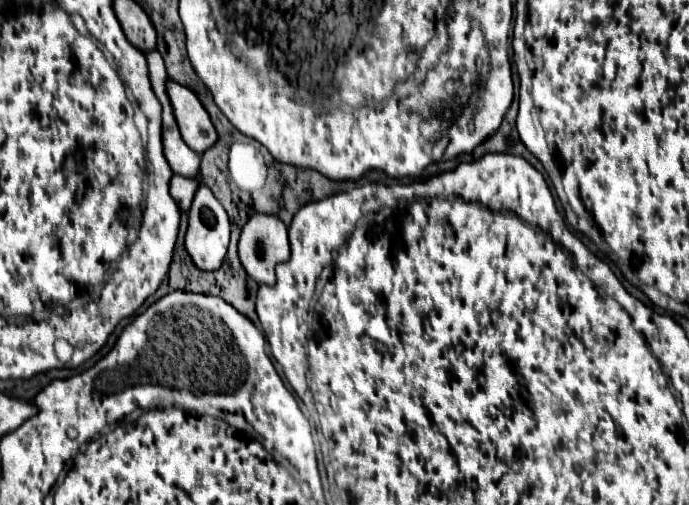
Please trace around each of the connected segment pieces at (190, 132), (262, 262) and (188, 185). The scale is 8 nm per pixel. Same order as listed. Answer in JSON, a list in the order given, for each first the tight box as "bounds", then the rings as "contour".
[{"bounds":[168,80,216,154],"contour":[[[172,80],[168,82],[168,94],[184,142],[194,152],[204,154],[212,144],[216,144],[216,128],[206,108],[200,104],[200,100],[196,100],[196,94],[190,88]]]},{"bounds":[238,212,290,284],"contour":[[[256,212],[248,218],[248,222],[242,228],[240,234],[240,244],[238,244],[238,254],[244,270],[252,280],[258,284],[274,284],[274,268],[280,262],[286,262],[290,258],[290,244],[288,244],[288,226],[274,214],[262,214]]]},{"bounds":[170,176,200,212],"contour":[[[174,176],[172,178],[172,182],[170,182],[170,194],[172,194],[172,198],[178,202],[178,206],[184,212],[188,212],[198,186],[200,186],[200,182],[194,180],[194,178],[184,178],[184,176]]]}]

